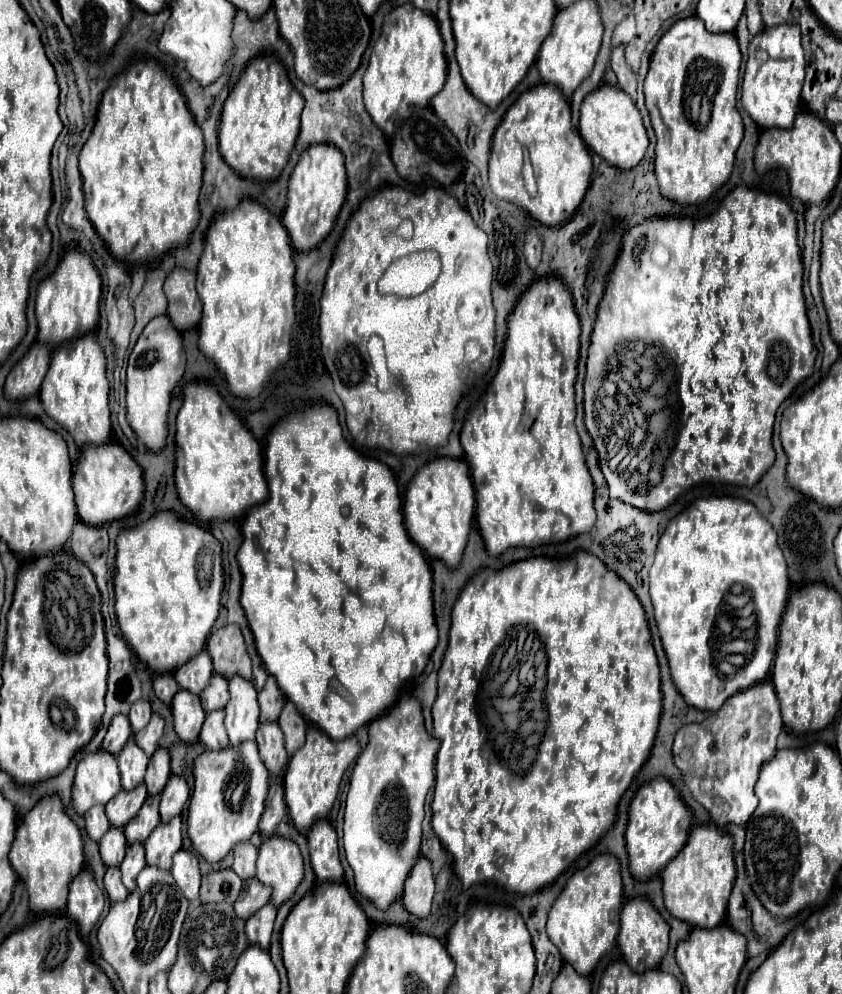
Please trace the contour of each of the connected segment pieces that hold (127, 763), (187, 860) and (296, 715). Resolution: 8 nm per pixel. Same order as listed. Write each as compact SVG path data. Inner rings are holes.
M130 740L124 750L118 754L118 768L120 768L120 778L122 778L122 788L124 790L134 790L138 784L144 782L148 766L148 756Z
M188 850L176 852L174 866L172 866L172 876L174 876L176 884L182 888L188 902L196 904L198 894L200 894L200 880L202 880L198 858Z
M290 700L286 702L286 708L282 710L278 724L286 736L286 752L296 752L306 740L306 720Z

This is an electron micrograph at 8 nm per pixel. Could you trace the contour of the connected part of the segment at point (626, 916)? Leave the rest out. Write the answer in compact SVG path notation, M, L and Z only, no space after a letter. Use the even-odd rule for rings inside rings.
M634 898L622 906L618 946L620 946L626 962L630 964L630 968L634 968L634 972L642 974L646 970L654 970L660 966L660 960L668 952L668 932L670 932L670 926L660 916L660 912L652 906L650 900Z

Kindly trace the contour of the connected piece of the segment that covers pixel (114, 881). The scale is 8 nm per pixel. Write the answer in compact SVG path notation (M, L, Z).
M108 868L106 870L106 876L104 876L104 886L106 886L106 892L110 896L112 902L122 902L128 898L128 890L126 886L122 884L122 878L120 878L120 870L118 868Z

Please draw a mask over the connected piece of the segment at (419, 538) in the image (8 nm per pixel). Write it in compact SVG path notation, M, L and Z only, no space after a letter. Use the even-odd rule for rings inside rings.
M438 458L420 468L406 488L404 524L410 540L430 558L442 560L448 568L458 568L464 556L474 520L474 484L468 464L462 458Z

